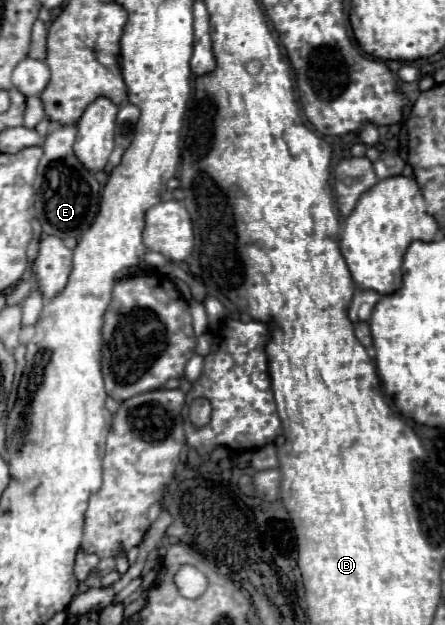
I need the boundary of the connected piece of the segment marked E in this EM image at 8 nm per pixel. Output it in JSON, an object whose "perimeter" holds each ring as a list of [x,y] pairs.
{"perimeter":[[[57,126],[43,144],[43,158],[37,168],[35,180],[35,216],[43,228],[43,234],[57,238],[81,236],[95,220],[99,208],[99,184],[95,174],[89,172],[73,154],[77,128],[75,126]]]}

